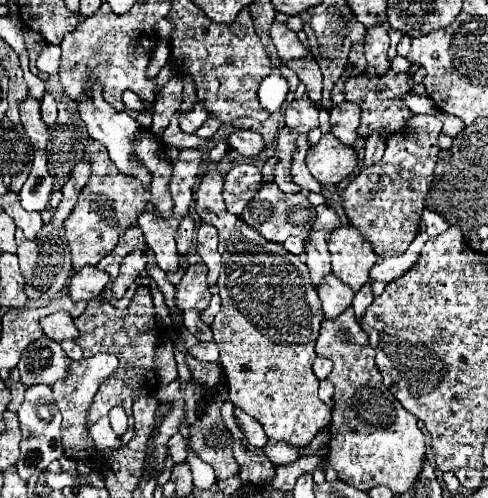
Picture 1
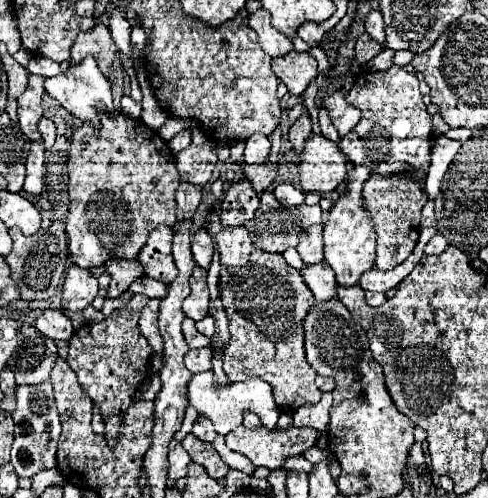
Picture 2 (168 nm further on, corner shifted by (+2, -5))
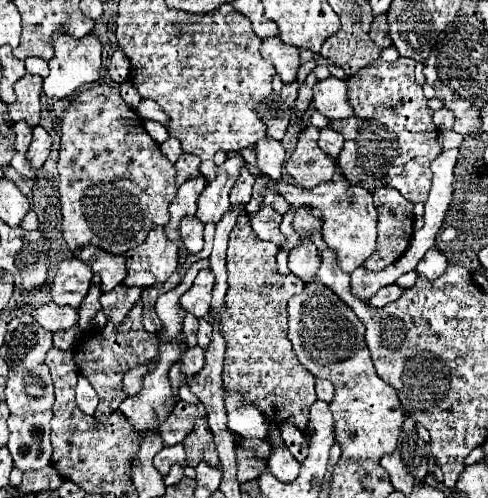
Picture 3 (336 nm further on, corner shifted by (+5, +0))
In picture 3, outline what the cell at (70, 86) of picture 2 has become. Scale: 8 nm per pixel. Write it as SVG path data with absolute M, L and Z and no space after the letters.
M57 34L55 42L55 58L49 62L49 76L43 80L43 92L49 98L69 98L73 96L81 86L97 82L99 80L99 68L101 68L101 42L95 34L87 34L85 38L73 38L65 34Z

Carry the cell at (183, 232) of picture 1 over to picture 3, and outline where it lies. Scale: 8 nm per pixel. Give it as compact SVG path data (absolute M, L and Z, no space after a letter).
M181 154L179 160L175 162L175 170L177 170L177 186L181 186L183 182L199 176L199 158L195 154Z

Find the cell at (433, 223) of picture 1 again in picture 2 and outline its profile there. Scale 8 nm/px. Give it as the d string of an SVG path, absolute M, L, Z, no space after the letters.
M436 233L436 235L428 241L428 245L426 245L426 249L424 249L424 255L440 255L440 253L444 253L446 247L448 247L448 239L446 239L442 233Z

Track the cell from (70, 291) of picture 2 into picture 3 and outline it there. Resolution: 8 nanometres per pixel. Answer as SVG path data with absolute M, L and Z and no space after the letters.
M79 258L63 260L59 264L57 276L55 276L53 288L51 288L53 302L61 304L61 306L77 308L89 292L91 278L93 278L93 272L91 272L91 268L87 268L87 264L83 264L83 260L79 260Z

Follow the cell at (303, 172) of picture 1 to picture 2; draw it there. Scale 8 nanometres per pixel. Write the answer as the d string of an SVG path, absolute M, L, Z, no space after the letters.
M304 111L296 123L290 127L290 143L294 147L294 151L298 155L302 155L302 147L304 147L304 141L312 135L312 121L310 121L310 115L308 111Z

